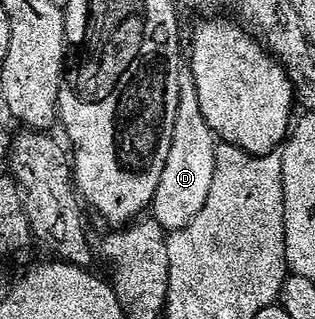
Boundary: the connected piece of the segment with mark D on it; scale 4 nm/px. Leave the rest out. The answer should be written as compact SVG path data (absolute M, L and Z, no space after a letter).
M188 68L178 76L178 108L174 108L174 128L170 132L170 149L166 152L166 164L162 164L162 176L158 176L158 188L150 203L151 217L166 232L180 230L206 204L206 192L210 192L210 180L214 180L214 152L218 139L202 116L194 76Z

